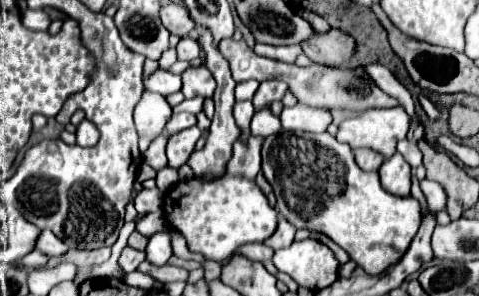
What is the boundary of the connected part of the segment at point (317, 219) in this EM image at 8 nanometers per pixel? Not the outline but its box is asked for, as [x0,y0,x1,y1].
[263,131,421,275]

